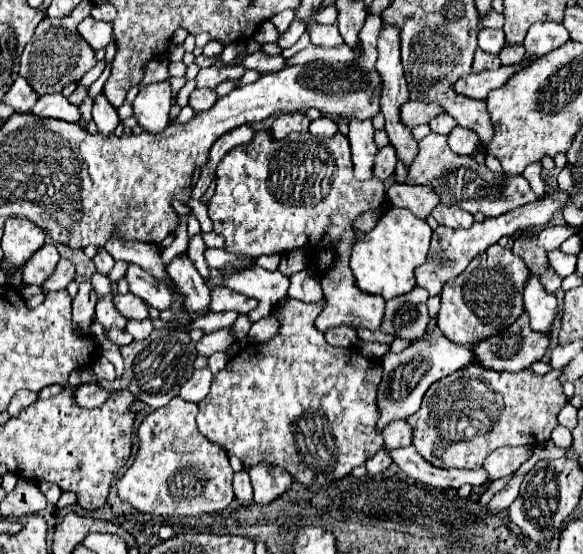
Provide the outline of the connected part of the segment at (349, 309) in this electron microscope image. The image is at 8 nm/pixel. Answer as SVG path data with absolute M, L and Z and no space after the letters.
M258 130L252 142L246 146L238 146L228 152L218 164L216 170L218 184L216 194L208 202L208 214L214 224L214 232L226 238L226 250L234 254L248 254L248 256L264 256L264 254L280 254L292 248L328 248L336 242L336 258L334 264L322 272L322 290L326 296L324 318L316 318L314 324L322 332L326 328L338 324L358 324L372 332L380 330L384 318L384 298L376 298L374 294L364 294L356 290L352 282L352 272L348 270L348 258L352 250L354 228L352 222L366 210L378 210L384 204L384 184L378 178L370 178L366 182L358 182L352 174L352 160L350 160L350 146L348 138L336 134L332 138L316 138L308 132L290 134L284 140L274 140L270 132Z

